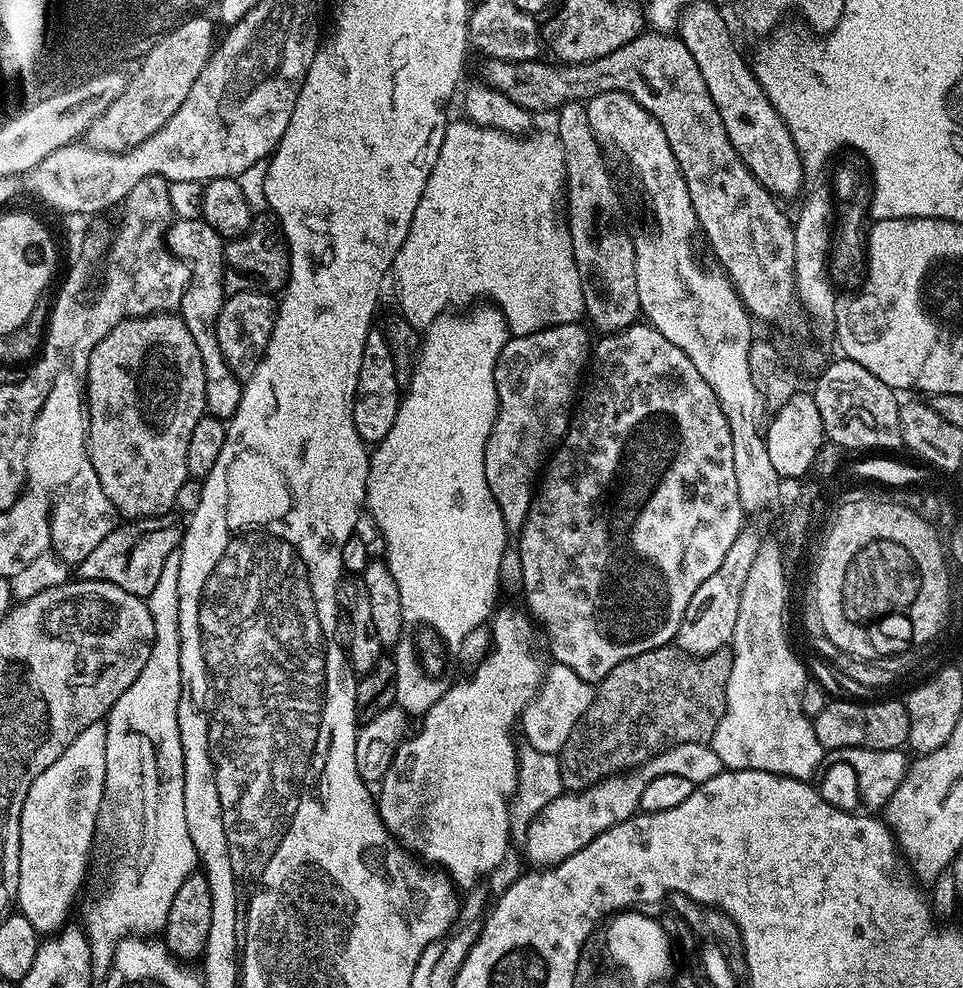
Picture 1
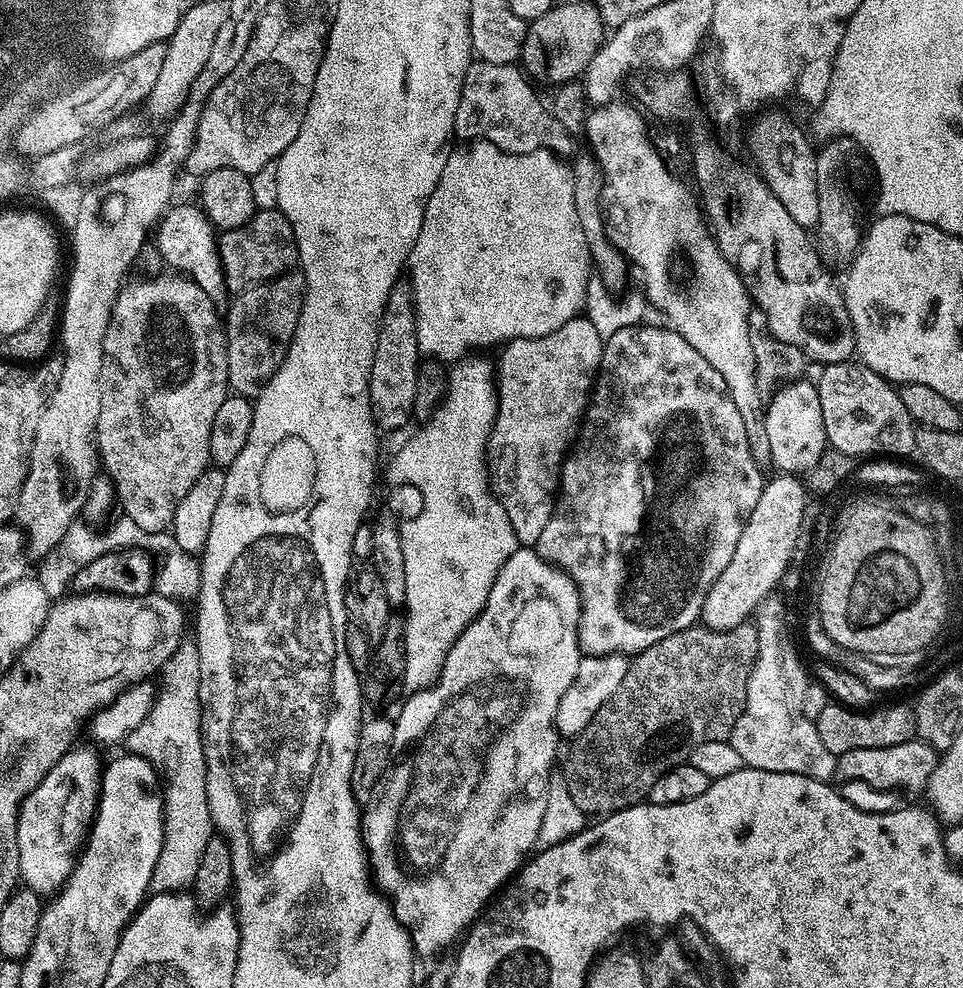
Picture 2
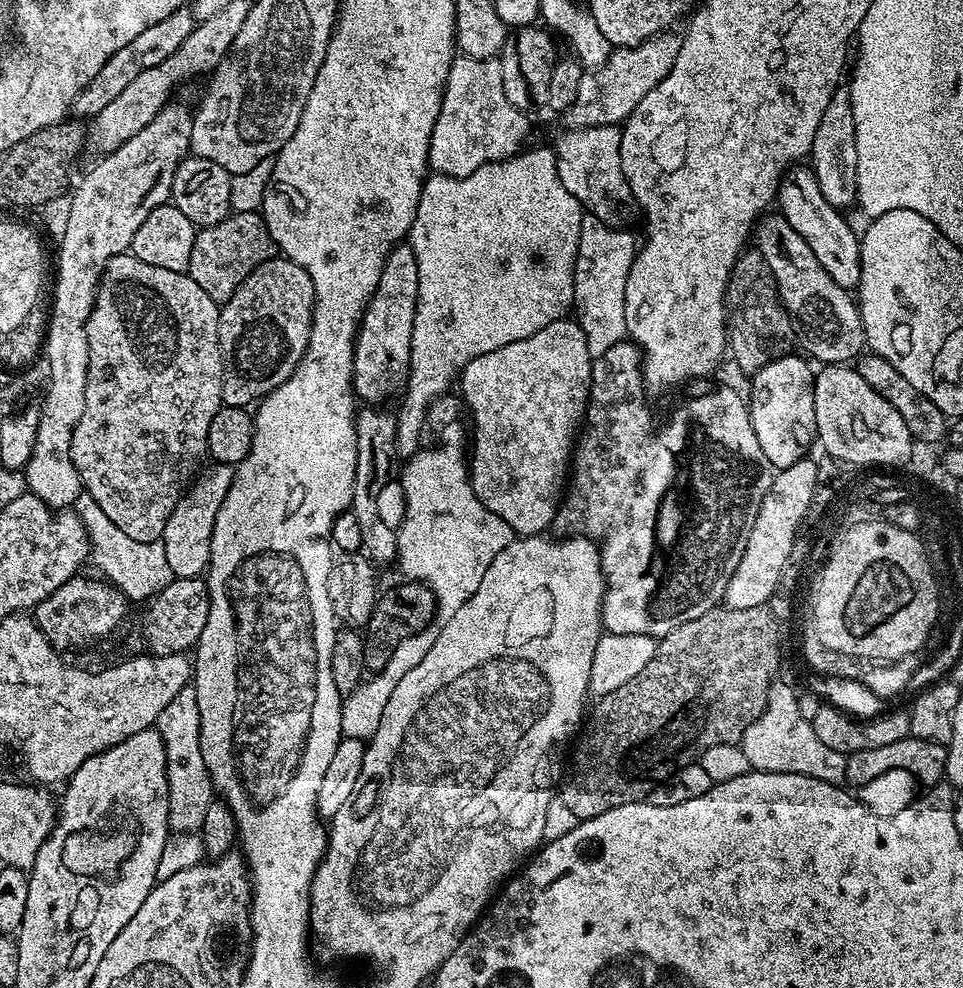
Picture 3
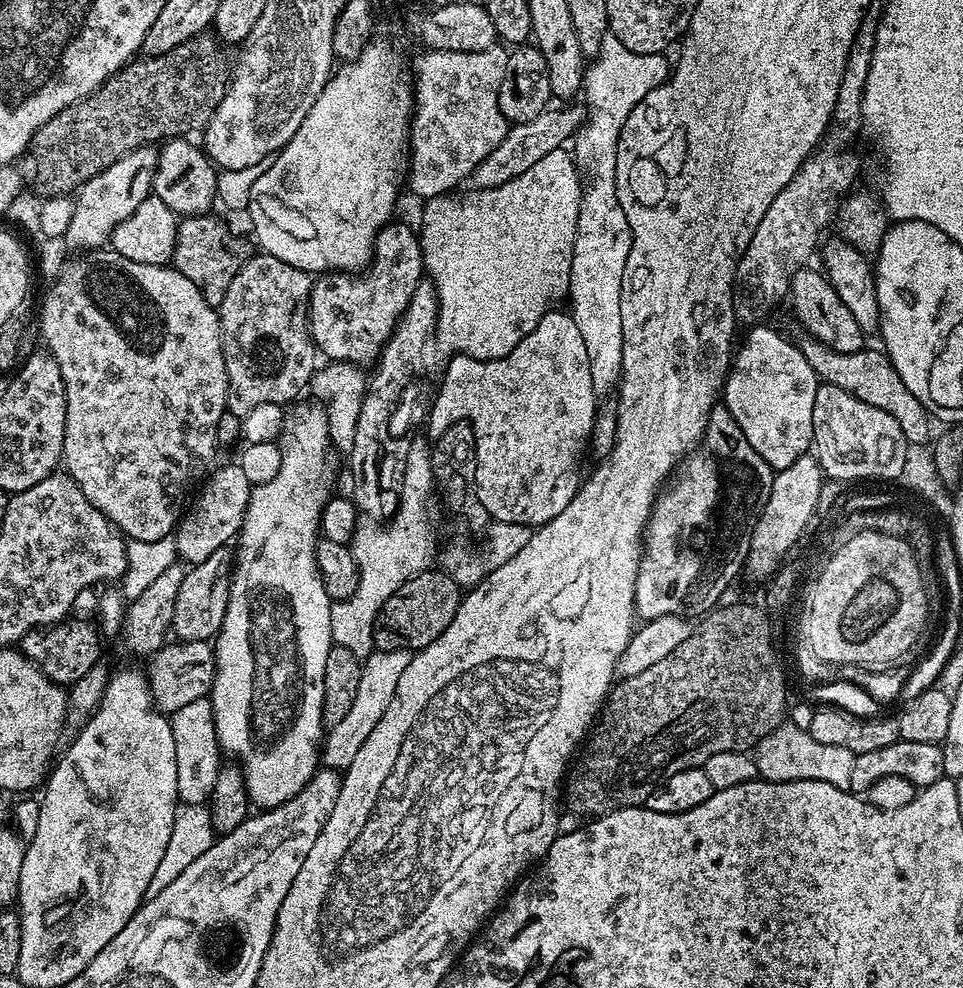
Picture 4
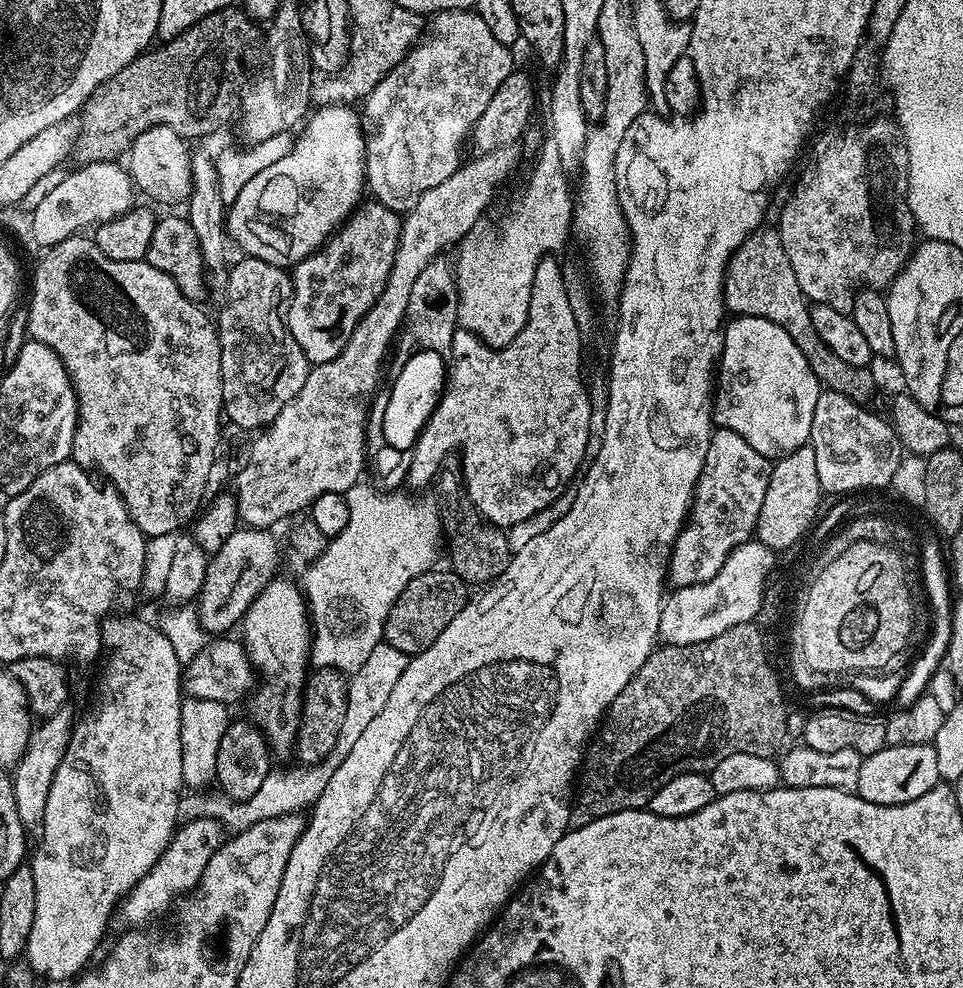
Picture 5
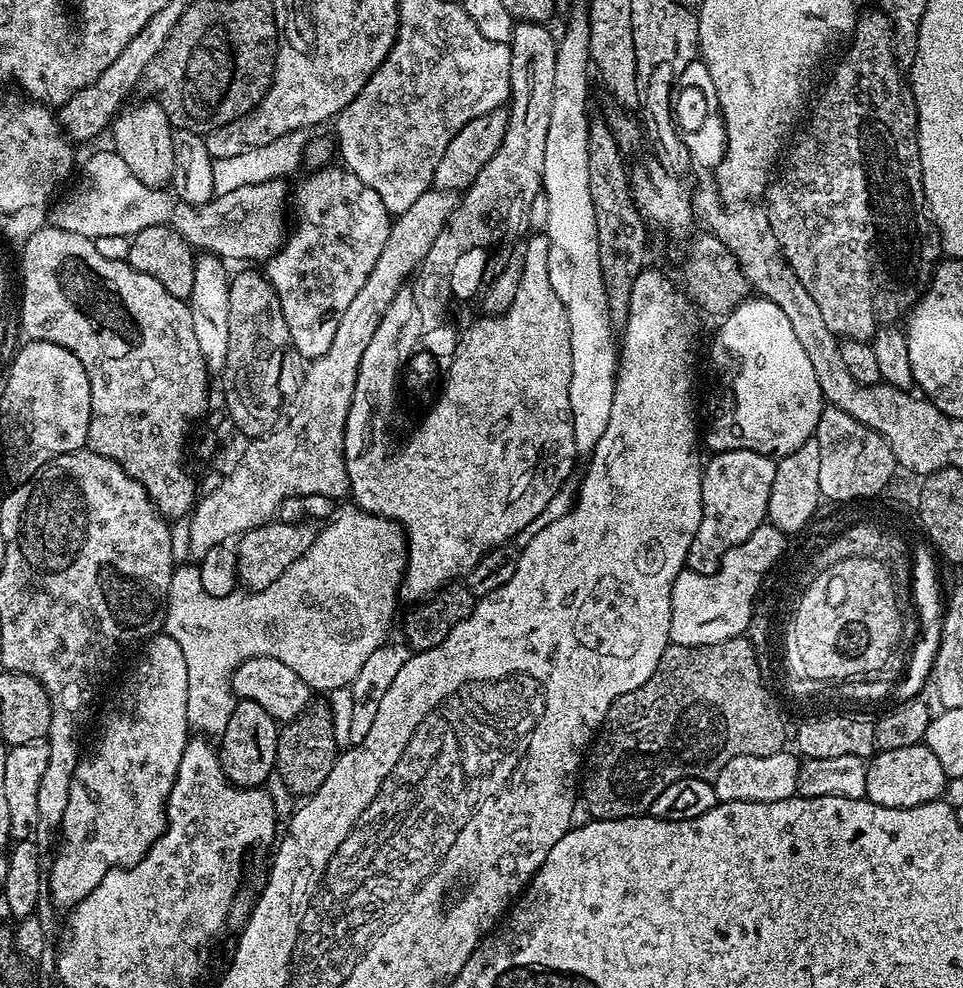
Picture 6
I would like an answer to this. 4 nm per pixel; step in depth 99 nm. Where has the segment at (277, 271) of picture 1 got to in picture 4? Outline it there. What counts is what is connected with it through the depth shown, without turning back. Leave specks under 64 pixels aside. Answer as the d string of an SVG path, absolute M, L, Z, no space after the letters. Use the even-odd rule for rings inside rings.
M212 214L186 216L177 223L171 263L179 272L186 274L194 286L198 286L211 308L219 309L226 290L230 290L230 282L234 282L238 270L248 259L250 249L238 237L232 236L231 230L222 221L214 217Z

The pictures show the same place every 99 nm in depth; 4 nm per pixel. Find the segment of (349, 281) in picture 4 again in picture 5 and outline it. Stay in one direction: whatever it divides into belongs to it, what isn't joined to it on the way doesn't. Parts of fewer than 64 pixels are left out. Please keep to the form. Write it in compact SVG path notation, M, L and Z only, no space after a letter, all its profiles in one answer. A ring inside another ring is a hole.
M361 203L343 225L325 240L324 245L315 254L308 256L291 269L292 299L286 305L286 319L290 334L294 342L298 342L302 354L306 354L309 365L315 366L337 358L354 333L359 320L367 314L382 294L388 275L394 266L401 223L401 213L390 210L385 204Z

